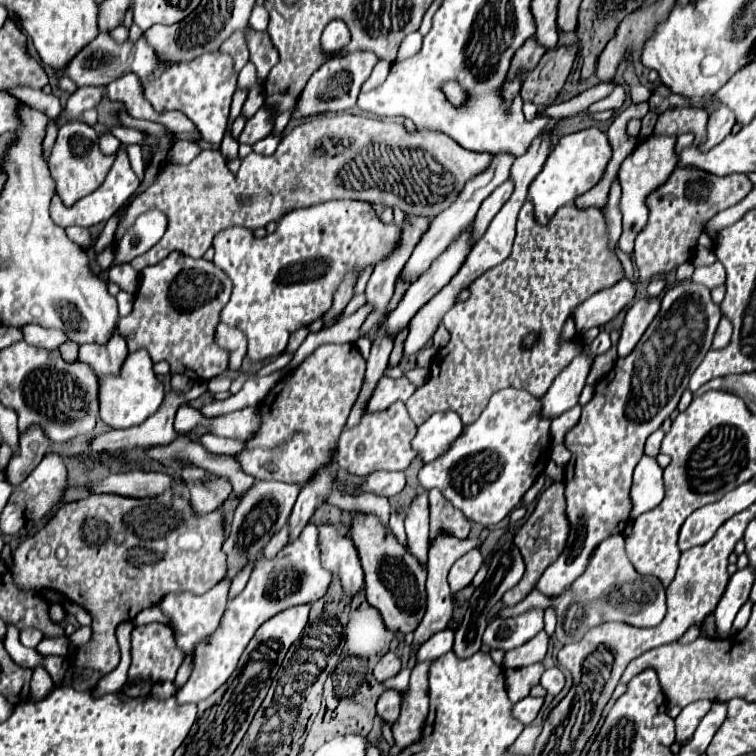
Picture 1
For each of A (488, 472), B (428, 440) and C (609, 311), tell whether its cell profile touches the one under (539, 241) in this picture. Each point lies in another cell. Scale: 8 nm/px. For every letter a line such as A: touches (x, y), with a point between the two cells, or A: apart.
A: touches (499, 390)
B: touches (444, 411)
C: touches (594, 293)

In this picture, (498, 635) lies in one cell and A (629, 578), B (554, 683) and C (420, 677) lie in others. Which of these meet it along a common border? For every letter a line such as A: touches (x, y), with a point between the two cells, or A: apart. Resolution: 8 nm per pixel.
A: touches (520, 613)
B: apart
C: apart

